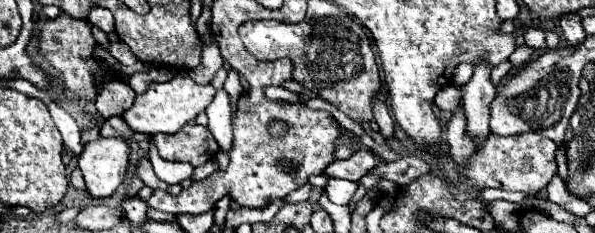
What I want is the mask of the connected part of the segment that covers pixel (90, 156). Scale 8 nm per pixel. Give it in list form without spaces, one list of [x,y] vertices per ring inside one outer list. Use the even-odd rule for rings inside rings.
[[[98,137],[86,143],[78,167],[92,197],[110,197],[120,187],[128,171],[130,141],[128,137]]]

